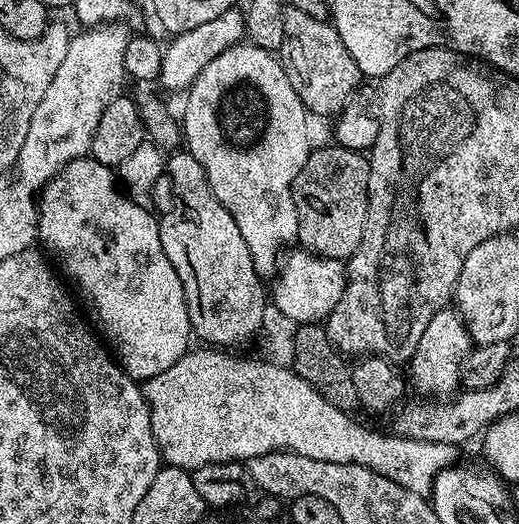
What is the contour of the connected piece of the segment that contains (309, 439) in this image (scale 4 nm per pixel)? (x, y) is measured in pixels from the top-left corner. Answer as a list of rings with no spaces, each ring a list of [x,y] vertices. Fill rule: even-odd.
[[[197,348],[187,350],[184,356],[180,356],[180,360],[176,360],[176,364],[172,364],[172,368],[160,372],[160,376],[152,376],[145,379],[140,386],[143,396],[147,400],[148,408],[151,410],[152,432],[155,434],[155,442],[161,454],[161,461],[167,466],[175,466],[181,470],[193,472],[199,470],[204,464],[216,464],[217,462],[228,462],[231,460],[249,460],[251,458],[259,458],[265,454],[289,451],[291,454],[308,456],[312,460],[328,460],[328,464],[348,464],[349,462],[354,462],[357,466],[368,468],[372,472],[376,472],[396,484],[400,484],[400,488],[426,496],[433,491],[434,481],[439,472],[448,469],[459,461],[459,447],[452,444],[440,444],[439,442],[429,442],[428,440],[412,440],[411,438],[403,438],[401,436],[385,438],[384,435],[377,434],[374,430],[368,430],[354,419],[356,417],[341,411],[340,408],[333,407],[332,404],[325,400],[316,387],[313,387],[308,380],[301,379],[297,372],[289,366],[278,367],[267,360],[252,362],[244,358],[233,358],[230,355],[233,353],[223,352],[218,348],[202,349],[206,350],[197,350]]]

